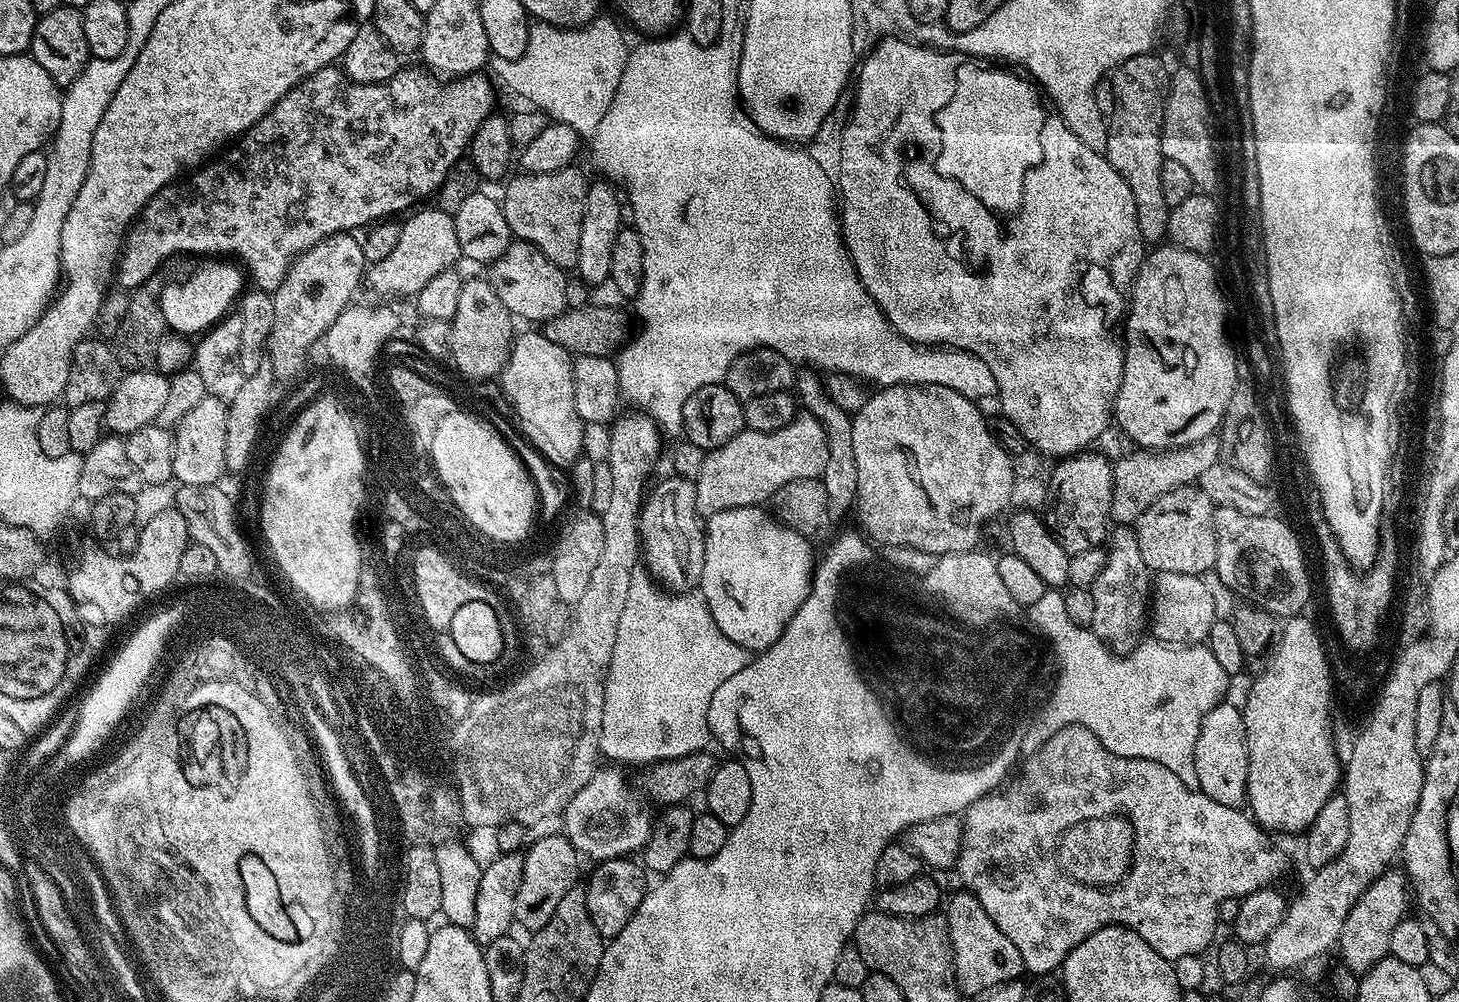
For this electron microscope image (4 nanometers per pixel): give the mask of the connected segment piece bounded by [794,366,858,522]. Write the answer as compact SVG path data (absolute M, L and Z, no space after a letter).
M804 366L797 371L794 385L795 395L799 403L804 404L807 411L818 422L822 422L822 430L828 439L828 453L826 454L826 470L822 477L826 486L826 506L828 507L828 519L835 522L840 520L849 511L853 511L858 494L858 465L854 463L854 426L852 416L838 402L830 398L825 381L811 367Z

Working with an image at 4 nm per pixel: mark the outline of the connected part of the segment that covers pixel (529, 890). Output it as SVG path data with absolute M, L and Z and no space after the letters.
M564 834L558 836L540 836L527 845L523 853L522 882L518 886L518 894L514 898L515 923L528 928L529 933L538 931L550 918L554 918L554 910L562 897L572 888L577 887L576 875L580 872L581 857L574 845Z

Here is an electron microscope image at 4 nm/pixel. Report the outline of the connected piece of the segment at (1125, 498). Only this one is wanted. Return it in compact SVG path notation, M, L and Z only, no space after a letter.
M1208 437L1190 447L1168 449L1164 452L1135 449L1130 455L1117 459L1113 465L1112 520L1120 526L1133 525L1158 498L1174 489L1197 483L1203 472L1220 461L1220 441L1217 437Z

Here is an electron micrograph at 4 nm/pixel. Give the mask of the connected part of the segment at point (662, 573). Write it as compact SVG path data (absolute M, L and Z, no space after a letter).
M668 474L654 488L647 493L640 512L643 559L646 564L648 560L651 575L665 589L691 592L700 583L704 565L705 525L696 511L696 481Z

